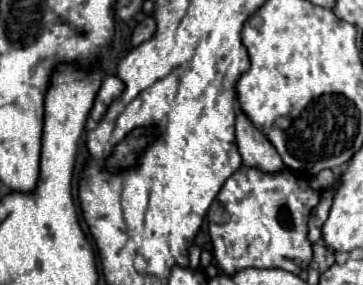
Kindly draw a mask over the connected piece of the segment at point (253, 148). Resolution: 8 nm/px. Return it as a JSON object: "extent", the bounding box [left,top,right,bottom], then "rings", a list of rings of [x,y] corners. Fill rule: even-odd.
{"extent":[237,110,285,172],"rings":[[[243,110],[237,112],[237,148],[243,158],[243,164],[259,168],[263,172],[279,172],[285,168],[275,146],[265,138],[261,130],[247,118]]]}

